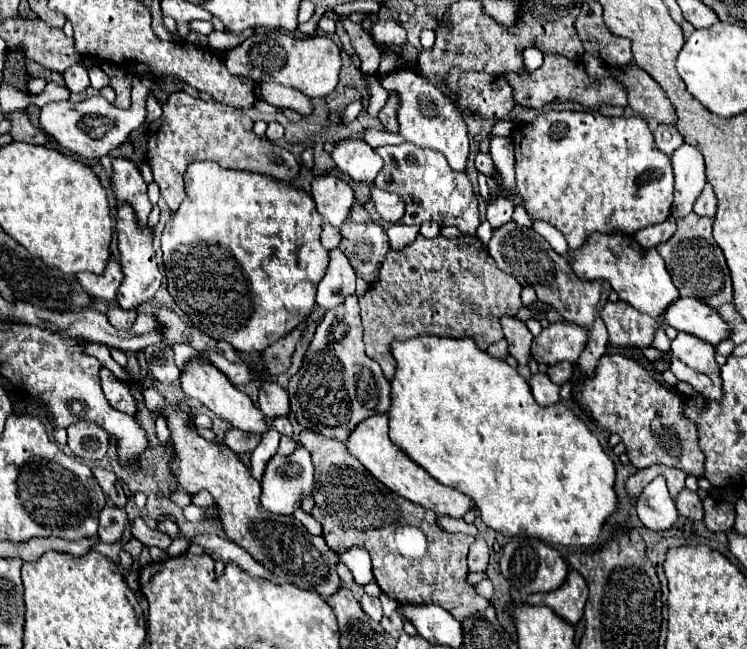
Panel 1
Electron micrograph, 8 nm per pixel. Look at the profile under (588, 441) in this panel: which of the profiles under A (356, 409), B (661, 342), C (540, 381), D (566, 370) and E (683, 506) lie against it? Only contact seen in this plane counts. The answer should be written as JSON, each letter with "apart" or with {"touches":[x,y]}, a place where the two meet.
{"A":{"touches":[389,396]},"B":"apart","C":{"touches":[536,400]},"D":"apart","E":"apart"}

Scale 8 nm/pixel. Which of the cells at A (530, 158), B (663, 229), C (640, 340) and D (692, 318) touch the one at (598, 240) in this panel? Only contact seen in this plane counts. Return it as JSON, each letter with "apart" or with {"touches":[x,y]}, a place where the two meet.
{"A":{"touches":[601,233]},"B":{"touches":[640,244]},"C":{"touches":[639,310]},"D":{"touches":[669,305]}}

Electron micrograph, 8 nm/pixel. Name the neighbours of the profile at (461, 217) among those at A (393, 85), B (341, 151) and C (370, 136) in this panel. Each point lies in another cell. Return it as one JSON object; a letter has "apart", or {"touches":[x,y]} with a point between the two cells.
{"A":{"touches":[436,150]},"B":{"touches":[382,164]},"C":{"touches":[389,144]}}

